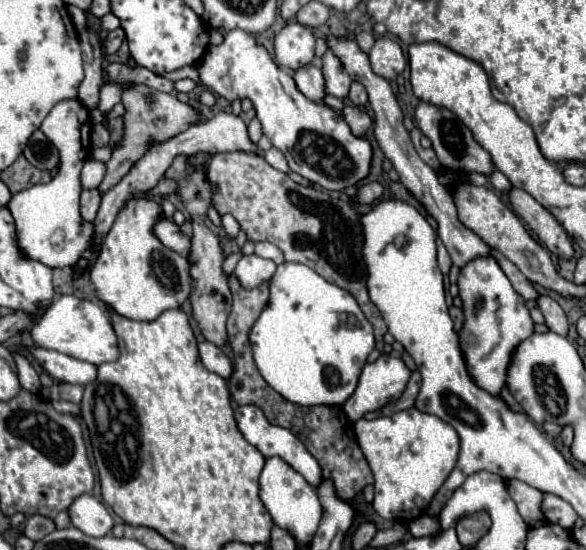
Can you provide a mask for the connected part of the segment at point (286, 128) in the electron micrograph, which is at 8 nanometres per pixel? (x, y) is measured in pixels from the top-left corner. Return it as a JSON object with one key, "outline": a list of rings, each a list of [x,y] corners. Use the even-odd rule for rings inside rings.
{"outline":[[[245,30],[227,32],[223,44],[209,46],[201,58],[199,76],[207,88],[227,98],[249,98],[257,110],[257,118],[263,124],[263,134],[271,144],[281,150],[289,162],[289,168],[311,184],[323,190],[345,190],[357,186],[369,176],[373,148],[369,140],[351,134],[343,116],[325,106],[323,102],[313,102],[305,98],[289,72],[279,68],[269,52],[255,44],[255,38]]]}

